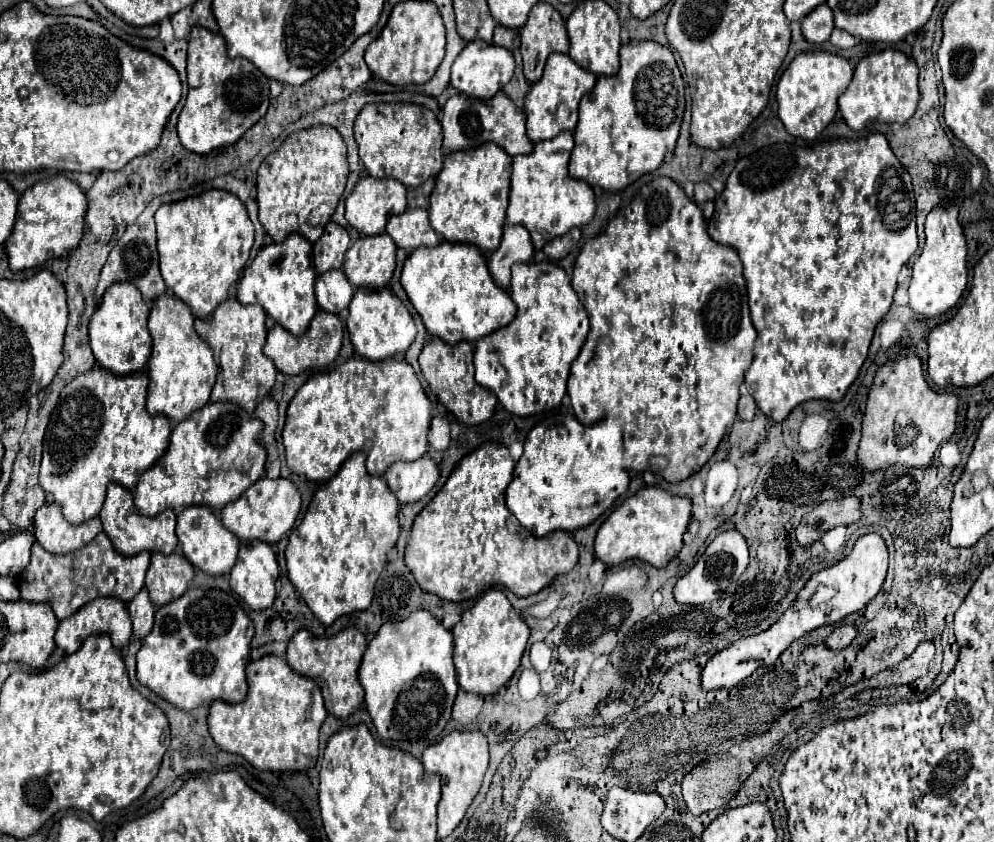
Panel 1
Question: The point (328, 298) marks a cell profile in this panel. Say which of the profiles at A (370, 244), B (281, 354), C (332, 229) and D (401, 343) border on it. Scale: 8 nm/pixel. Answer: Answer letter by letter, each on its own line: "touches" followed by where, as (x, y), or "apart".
A: touches (347, 278)
B: touches (328, 311)
C: touches (329, 270)
D: touches (352, 298)

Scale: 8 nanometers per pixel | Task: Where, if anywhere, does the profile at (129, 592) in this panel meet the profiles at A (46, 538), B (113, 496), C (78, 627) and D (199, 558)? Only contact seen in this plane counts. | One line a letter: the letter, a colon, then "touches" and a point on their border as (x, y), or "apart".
A: touches (67, 552)
B: touches (120, 552)
C: touches (93, 600)
D: apart

